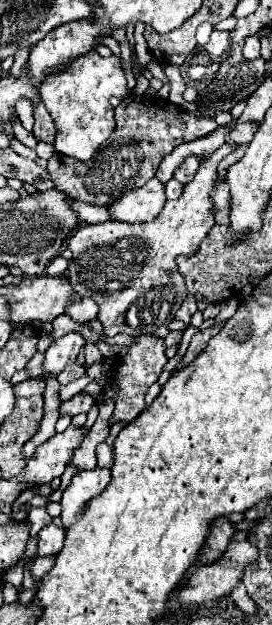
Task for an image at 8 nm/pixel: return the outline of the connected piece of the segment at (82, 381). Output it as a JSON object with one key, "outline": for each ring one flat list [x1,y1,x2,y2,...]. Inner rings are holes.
{"outline":[[85,373,85,375,78,380,67,385,61,385,61,389,59,389,60,402,67,401,74,395,80,393,91,381,91,377]]}

